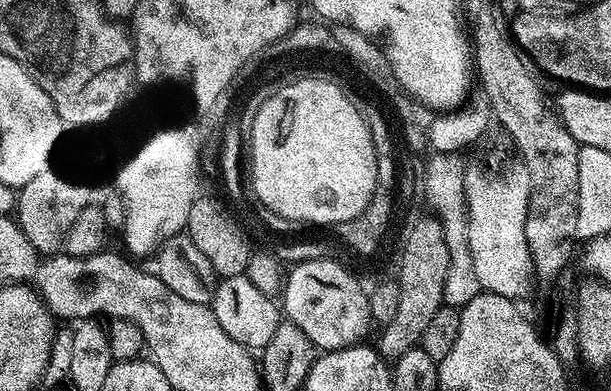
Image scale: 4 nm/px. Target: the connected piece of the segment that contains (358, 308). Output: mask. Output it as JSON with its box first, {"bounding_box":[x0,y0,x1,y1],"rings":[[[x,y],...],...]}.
{"bounding_box":[282,258,370,352],"rings":[[[335,258],[295,263],[287,271],[282,291],[282,310],[287,321],[298,324],[298,328],[302,328],[313,344],[324,352],[363,343],[364,333],[370,327],[369,291],[360,287],[359,280],[344,264]]]}

